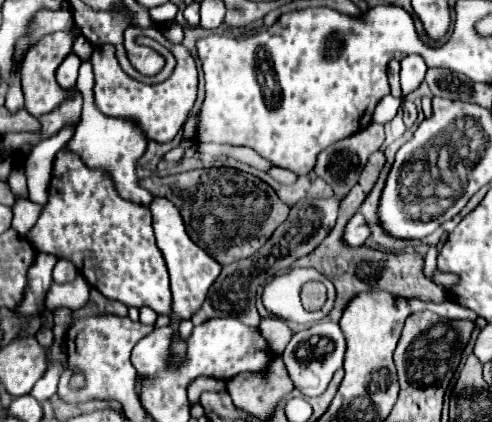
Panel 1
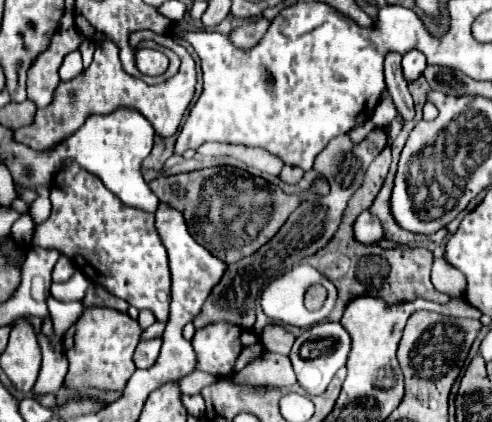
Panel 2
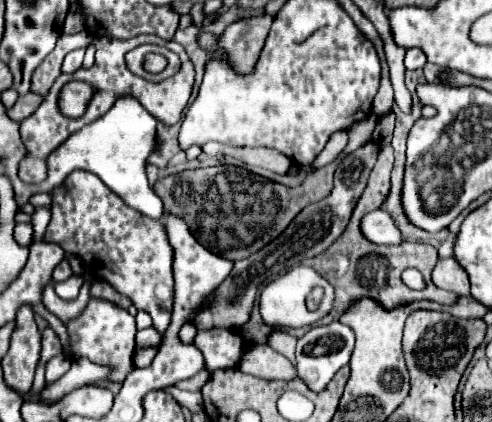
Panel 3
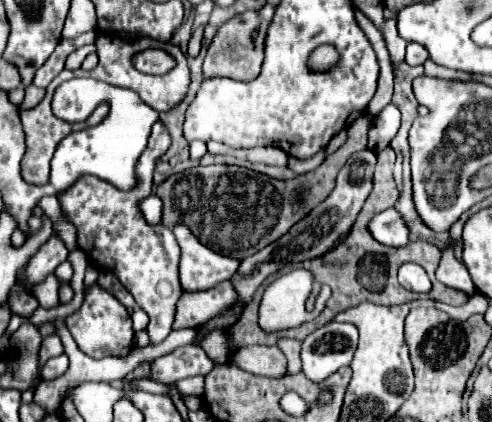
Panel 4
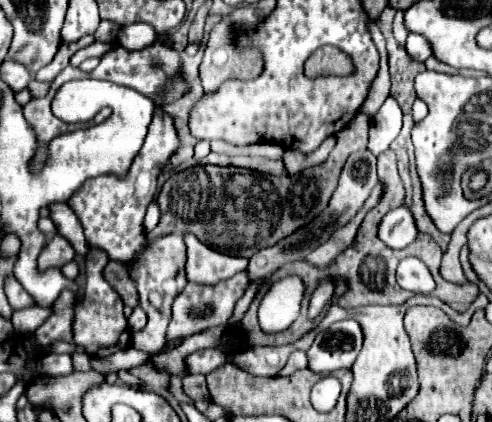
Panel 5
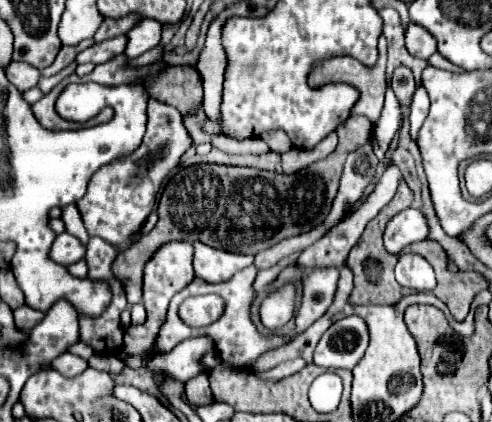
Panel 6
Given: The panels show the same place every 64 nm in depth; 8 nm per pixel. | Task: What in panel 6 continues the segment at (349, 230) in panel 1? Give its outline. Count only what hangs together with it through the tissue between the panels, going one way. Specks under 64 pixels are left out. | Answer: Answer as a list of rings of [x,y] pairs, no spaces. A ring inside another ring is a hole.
[[[408,208],[396,214],[388,222],[386,232],[384,232],[384,246],[390,254],[400,254],[404,246],[426,240],[428,234],[430,234],[430,228],[422,210]]]

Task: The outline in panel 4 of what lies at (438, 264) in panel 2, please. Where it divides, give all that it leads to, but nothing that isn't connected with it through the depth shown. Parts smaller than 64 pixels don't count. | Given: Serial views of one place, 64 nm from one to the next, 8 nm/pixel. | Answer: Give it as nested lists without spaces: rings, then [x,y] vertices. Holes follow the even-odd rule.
[[[451,248],[442,252],[442,256],[436,270],[436,278],[452,288],[460,288],[464,292],[474,292],[472,278],[466,270],[466,266],[457,260]]]

